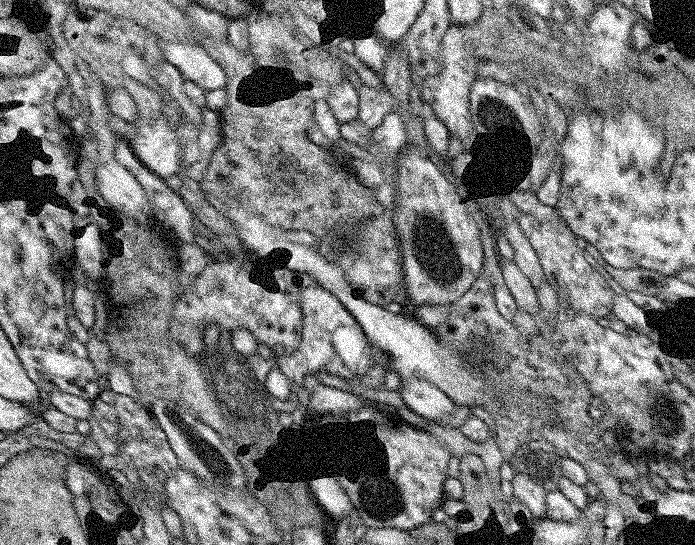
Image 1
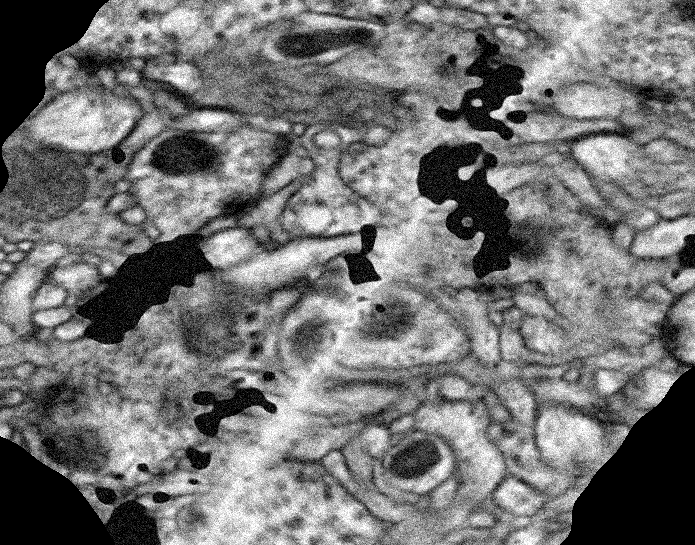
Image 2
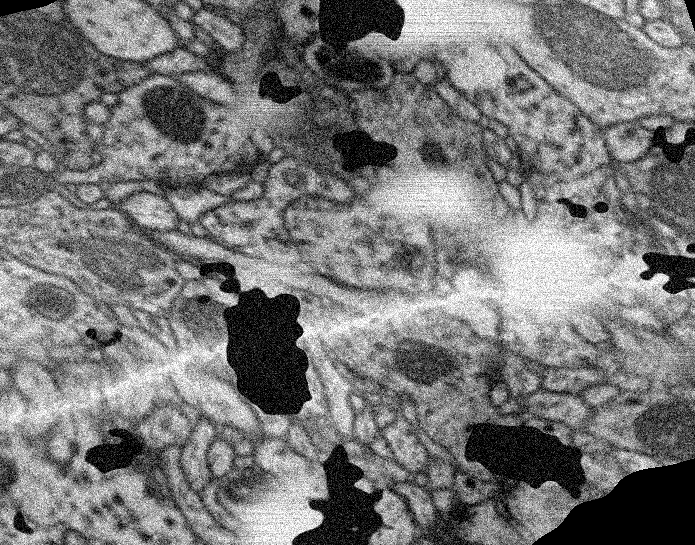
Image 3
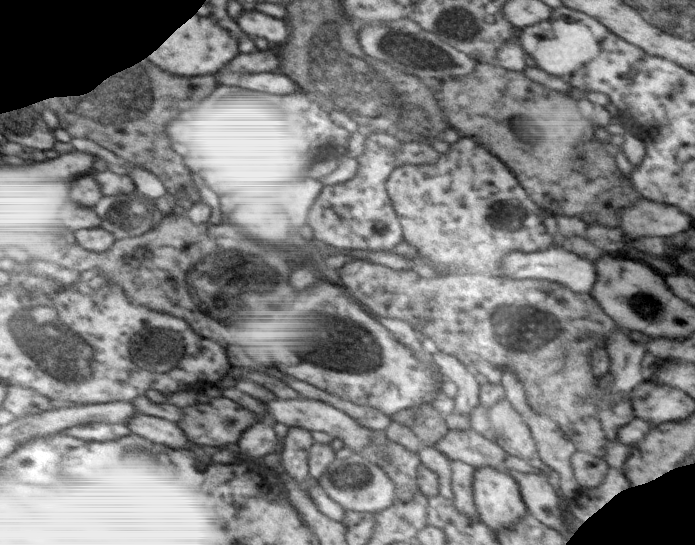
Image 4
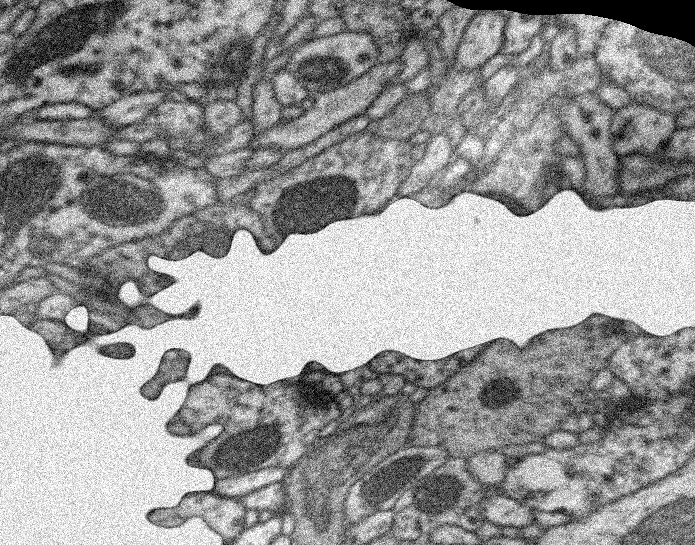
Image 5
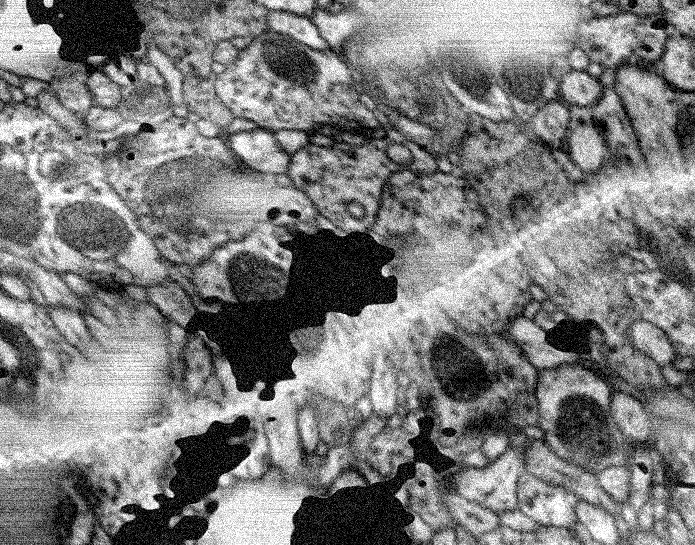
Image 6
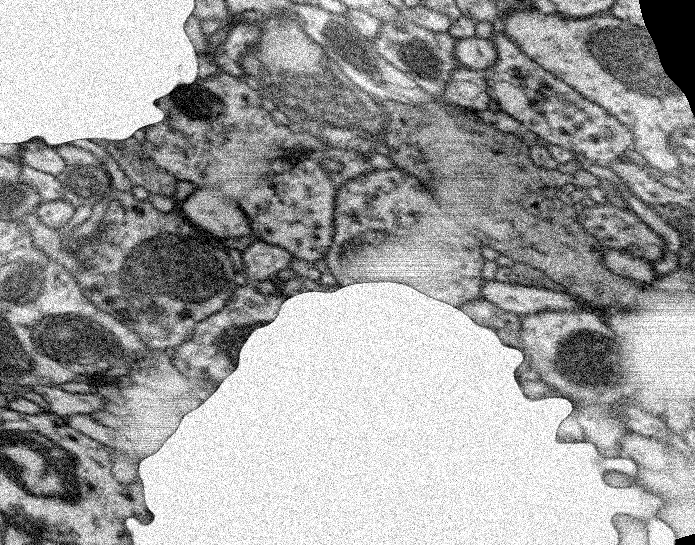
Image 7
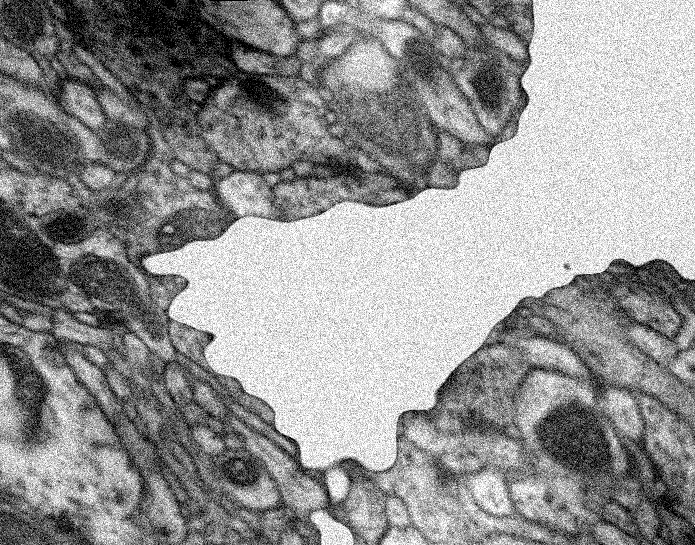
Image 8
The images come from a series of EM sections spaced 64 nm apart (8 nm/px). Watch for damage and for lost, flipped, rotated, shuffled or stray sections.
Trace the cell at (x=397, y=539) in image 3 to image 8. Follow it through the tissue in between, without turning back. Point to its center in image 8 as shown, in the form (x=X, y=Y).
(x=366, y=506)

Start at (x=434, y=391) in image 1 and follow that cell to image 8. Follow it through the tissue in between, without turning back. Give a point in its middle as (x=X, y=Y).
(x=249, y=194)

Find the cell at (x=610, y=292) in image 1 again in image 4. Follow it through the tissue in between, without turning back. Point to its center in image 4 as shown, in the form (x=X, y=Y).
(x=220, y=422)

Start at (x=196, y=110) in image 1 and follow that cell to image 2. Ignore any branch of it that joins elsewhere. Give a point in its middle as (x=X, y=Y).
(x=671, y=205)

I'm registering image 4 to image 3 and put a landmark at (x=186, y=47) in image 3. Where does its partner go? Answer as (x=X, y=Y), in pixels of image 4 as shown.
(x=238, y=52)

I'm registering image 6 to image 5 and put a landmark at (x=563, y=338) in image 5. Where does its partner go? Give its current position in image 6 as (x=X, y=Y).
(x=575, y=284)

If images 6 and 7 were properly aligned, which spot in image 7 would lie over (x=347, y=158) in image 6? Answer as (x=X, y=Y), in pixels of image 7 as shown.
(x=285, y=192)

